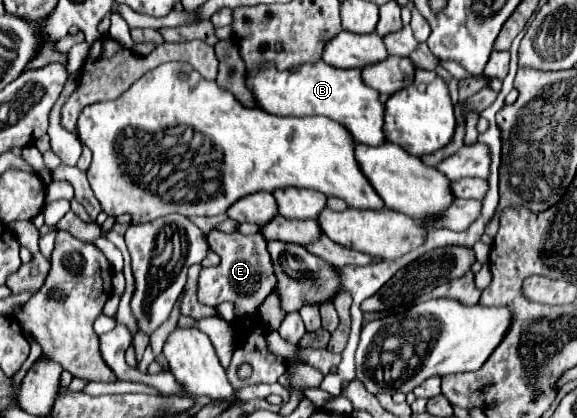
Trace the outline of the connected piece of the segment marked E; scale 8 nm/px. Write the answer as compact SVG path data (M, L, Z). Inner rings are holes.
M212 230L208 236L208 246L220 256L220 264L214 268L202 268L200 272L200 286L198 286L198 300L206 306L218 306L222 302L232 302L236 312L236 328L238 328L238 348L232 356L230 368L225 370L230 384L236 390L242 390L246 386L258 384L258 382L276 382L286 370L288 362L282 356L276 356L266 346L266 326L258 320L258 310L262 302L274 292L274 284L278 278L274 276L274 266L270 260L270 254L266 250L266 240L258 234L244 236L238 232L224 234L218 230ZM248 364L252 368L252 374L248 378L238 376L238 366Z

